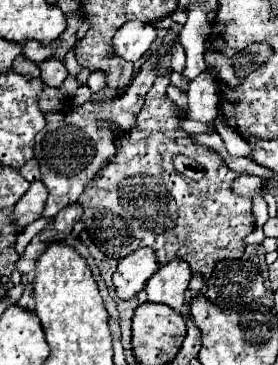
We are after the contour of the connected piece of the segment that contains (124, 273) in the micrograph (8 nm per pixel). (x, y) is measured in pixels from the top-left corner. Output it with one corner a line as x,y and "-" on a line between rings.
148,247
138,249
132,255
124,257
118,263
118,269
114,273
114,287
116,287
118,299
128,301
136,297
156,271
158,271
158,263
156,263
154,251

